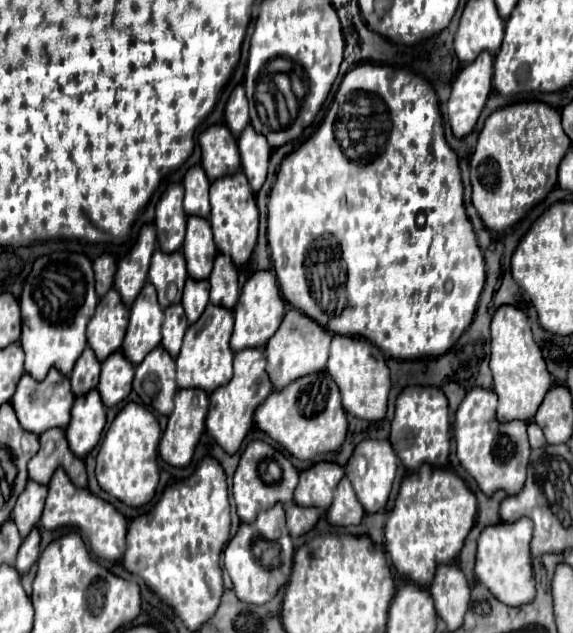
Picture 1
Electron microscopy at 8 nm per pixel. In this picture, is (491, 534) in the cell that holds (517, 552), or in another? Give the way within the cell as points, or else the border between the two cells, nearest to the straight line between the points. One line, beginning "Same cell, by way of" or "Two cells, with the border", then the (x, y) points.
Same cell, by way of (503, 534)

